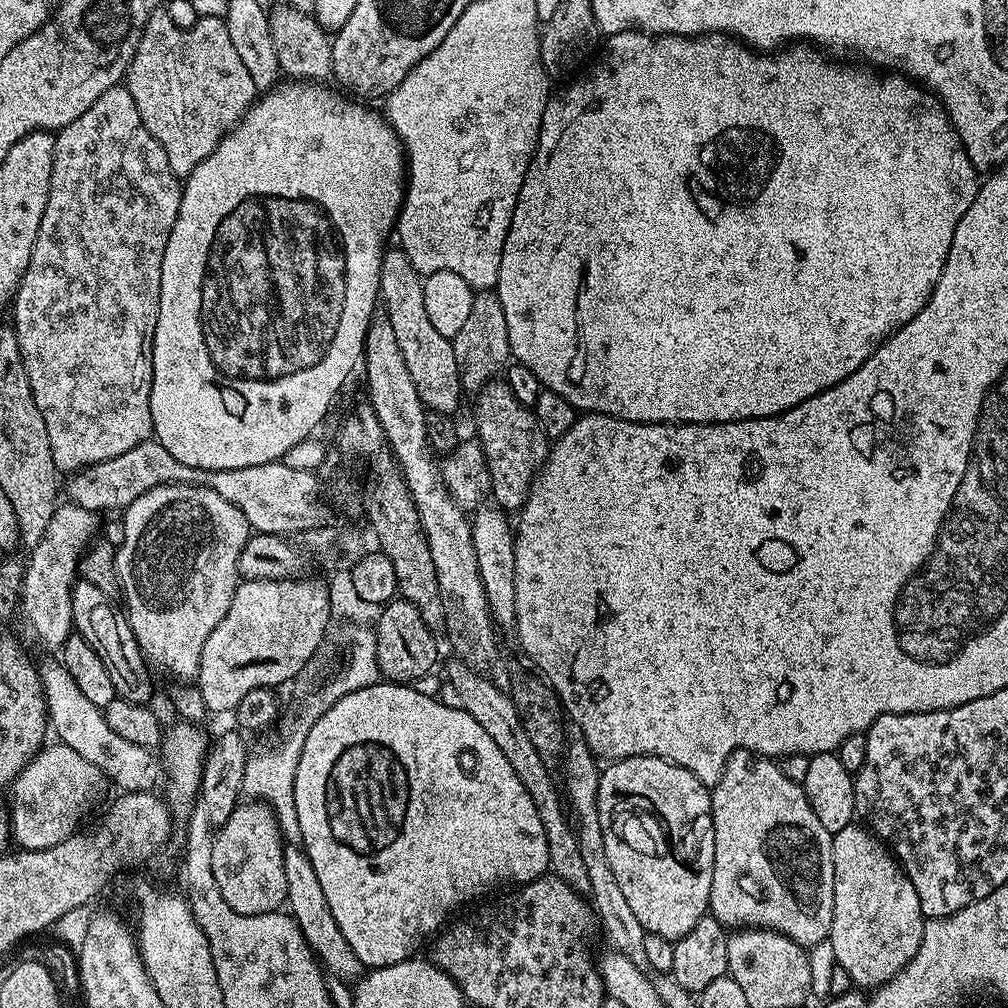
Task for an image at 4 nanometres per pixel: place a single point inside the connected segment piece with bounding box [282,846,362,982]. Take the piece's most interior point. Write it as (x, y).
(306, 904)

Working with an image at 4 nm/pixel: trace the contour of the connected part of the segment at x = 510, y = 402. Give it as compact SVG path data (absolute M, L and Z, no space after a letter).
M507 382L487 384L475 393L474 400L476 400L474 436L484 451L488 473L492 479L491 499L495 507L504 509L505 513L515 513L523 508L533 480L547 461L550 440L545 436L533 409L518 402L518 398L514 398Z

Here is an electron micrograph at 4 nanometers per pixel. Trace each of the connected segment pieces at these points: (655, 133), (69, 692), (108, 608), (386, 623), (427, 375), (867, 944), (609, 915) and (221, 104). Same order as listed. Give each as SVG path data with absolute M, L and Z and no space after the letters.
M629 30L611 33L603 41L602 50L603 48L604 53L597 58L596 65L585 76L577 75L577 80L569 88L562 89L557 96L555 93L548 97L548 105L542 114L536 151L532 153L528 173L524 175L518 202L514 206L510 230L506 234L502 262L494 289L505 310L512 356L520 359L532 371L529 373L539 380L545 389L556 392L581 413L600 412L604 416L629 420L635 424L725 424L735 420L757 420L777 416L780 412L798 406L803 400L809 400L830 390L835 384L854 374L854 370L858 370L858 366L862 366L862 362L866 362L866 358L874 354L878 345L884 343L897 328L910 322L910 318L914 318L914 314L918 314L922 306L926 306L946 266L950 242L954 242L954 230L958 230L962 214L970 210L970 202L974 202L978 187L978 173L954 130L952 119L943 104L927 88L917 84L907 75L897 74L892 70L869 70L864 66L839 68L838 65L831 64L836 63L831 59L828 61L816 56L817 49L812 46L788 46L771 54L761 54L724 34L690 37Z
M46 660L43 663L40 662L38 666L38 671L40 674L40 681L43 684L43 692L44 697L47 700L47 708L48 708L48 720L49 720L49 727L51 728L51 731L53 732L53 735L55 736L61 743L64 743L72 750L74 750L75 753L78 753L82 755L82 758L90 762L91 765L98 766L99 769L102 769L104 772L105 777L112 783L112 781L120 788L119 791L122 792L147 792L147 791L153 791L157 786L156 784L159 782L161 783L164 771L163 771L163 763L161 762L161 759L149 748L144 748L142 746L137 746L134 744L134 742L129 742L126 740L126 738L119 737L117 733L114 732L114 730L111 730L109 723L106 722L104 711L103 709L99 708L98 706L94 706L94 702L90 700L90 698L87 698L86 694L82 693L82 690L79 689L77 684L74 681L74 678L71 677L70 672L66 670L64 664L59 660Z
M83 578L77 579L72 586L73 629L83 640L90 642L98 658L102 658L102 663L110 673L110 682L114 682L117 697L135 704L148 704L152 696L152 676L148 673L150 665L130 630L125 609L120 606L115 608L114 605L114 600L96 586Z
M393 598L379 609L380 617L374 625L377 646L377 666L380 667L380 675L385 681L397 684L411 685L424 675L431 673L436 668L436 636L430 625L418 614L418 608L409 600Z
M399 246L389 247L380 267L380 295L383 311L393 327L398 348L402 350L406 370L414 381L415 390L425 407L440 416L452 413L460 404L463 388L460 367L454 356L451 339L439 334L429 321L423 302L424 281L421 273L414 270L408 256Z
M859 823L832 833L832 857L834 914L827 939L832 946L832 959L850 974L857 989L881 988L914 958L922 942L926 917L918 902L918 890L914 890L884 841Z
M571 727L566 734L564 754L562 757L562 773L564 772L564 796L572 808L570 814L576 830L576 837L579 840L579 849L582 855L582 862L586 865L586 872L590 877L591 890L590 900L597 916L599 925L610 942L609 947L616 952L625 954L630 962L634 963L636 970L642 971L644 976L654 974L653 966L647 960L646 950L643 943L647 936L641 922L635 917L634 910L627 904L627 899L619 889L615 881L614 872L610 868L609 860L606 858L605 838L602 837L601 822L598 818L597 790L600 781L601 769L599 761L592 748L586 742L579 728Z
M163 7L156 8L146 22L138 50L128 67L126 87L134 98L134 106L138 106L138 114L142 114L146 130L150 130L162 150L166 150L166 162L170 162L170 170L177 178L187 178L200 162L210 158L225 134L240 123L258 96L245 63L230 42L223 17L199 17L194 27L179 28L174 26L168 10Z

